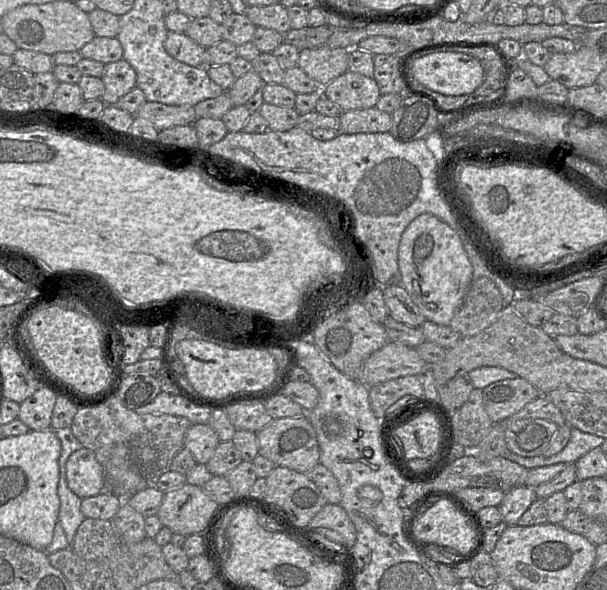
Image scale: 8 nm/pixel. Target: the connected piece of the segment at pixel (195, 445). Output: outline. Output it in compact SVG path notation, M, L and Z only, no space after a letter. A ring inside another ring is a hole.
M208 423L191 424L184 437L184 447L193 455L196 463L206 464L220 440Z

